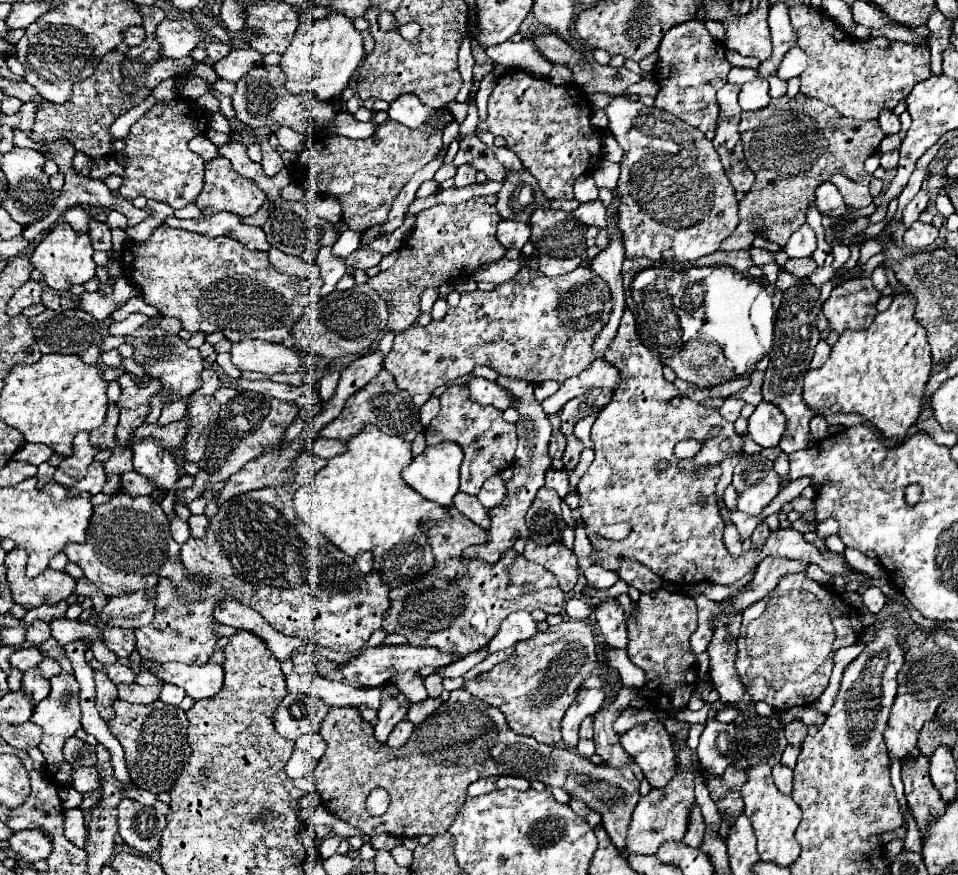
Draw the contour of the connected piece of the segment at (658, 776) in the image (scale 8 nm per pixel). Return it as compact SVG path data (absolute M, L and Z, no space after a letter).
M658 719L634 725L620 735L620 743L638 763L654 789L662 789L676 775L672 741Z

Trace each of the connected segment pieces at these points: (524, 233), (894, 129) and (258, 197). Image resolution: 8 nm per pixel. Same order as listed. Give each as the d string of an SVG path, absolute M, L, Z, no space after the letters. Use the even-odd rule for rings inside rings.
M502 219L498 223L498 233L496 233L498 241L506 247L506 249L522 249L524 243L530 239L530 223L520 223L520 221L510 221L510 219Z
M884 109L884 111L880 111L878 121L880 121L882 131L886 131L888 135L892 135L892 133L898 133L898 131L900 131L900 117L898 117L892 109Z
M216 157L216 159L208 161L204 169L206 169L204 189L194 201L194 205L202 211L202 215L216 215L220 211L228 211L238 217L248 217L248 215L254 215L264 205L264 201L266 201L264 191L260 191L252 179L246 179L240 173L236 173L232 169L232 165L228 163L228 159Z

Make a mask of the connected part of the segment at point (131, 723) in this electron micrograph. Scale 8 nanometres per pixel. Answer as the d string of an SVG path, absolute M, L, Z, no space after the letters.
M120 699L114 703L114 711L116 715L108 727L124 747L126 767L132 781L152 793L170 791L172 783L182 775L190 755L190 745L186 741L186 713L180 707L166 705L162 701L154 701L150 705L132 705Z

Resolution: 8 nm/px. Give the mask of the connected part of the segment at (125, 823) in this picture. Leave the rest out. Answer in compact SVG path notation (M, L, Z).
M122 799L118 805L120 837L128 847L138 853L152 853L160 845L162 831L166 827L164 815L154 807L142 805L132 799Z

